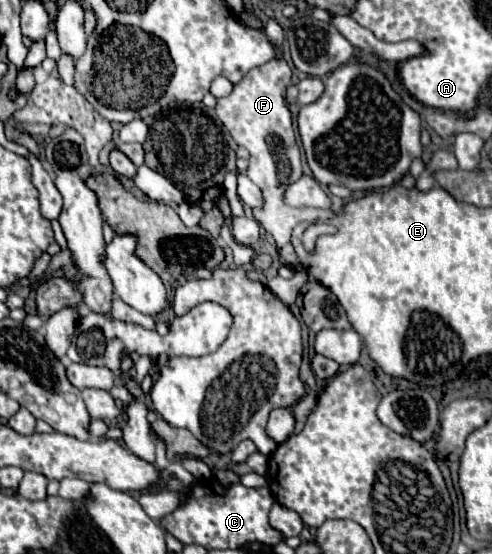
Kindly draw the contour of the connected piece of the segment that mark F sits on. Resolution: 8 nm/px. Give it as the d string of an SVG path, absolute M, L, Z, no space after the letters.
M268 61L262 67L252 69L242 81L238 81L230 95L220 97L216 105L216 115L230 131L234 141L250 151L250 167L246 175L262 189L262 209L252 209L254 219L274 237L278 251L290 243L292 229L302 221L328 221L336 213L334 211L318 211L318 209L294 209L284 203L286 187L302 177L302 161L300 149L292 129L292 117L284 99L286 87L290 85L290 67L286 61Z

